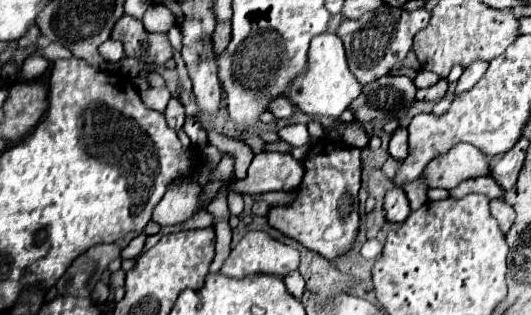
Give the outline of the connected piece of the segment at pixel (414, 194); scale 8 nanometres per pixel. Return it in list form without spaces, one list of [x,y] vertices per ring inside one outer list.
[[[420,179],[410,181],[410,183],[404,183],[404,185],[402,185],[402,189],[404,189],[404,191],[406,191],[406,195],[408,195],[408,201],[410,201],[412,211],[420,209],[420,207],[426,203],[426,187],[422,187]]]

